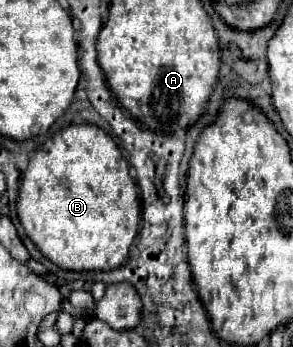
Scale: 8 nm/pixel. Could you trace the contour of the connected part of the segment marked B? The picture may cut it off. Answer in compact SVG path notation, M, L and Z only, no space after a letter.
M67 125L29 159L19 179L17 215L37 245L61 269L109 271L123 265L139 229L139 195L117 143L97 125Z

